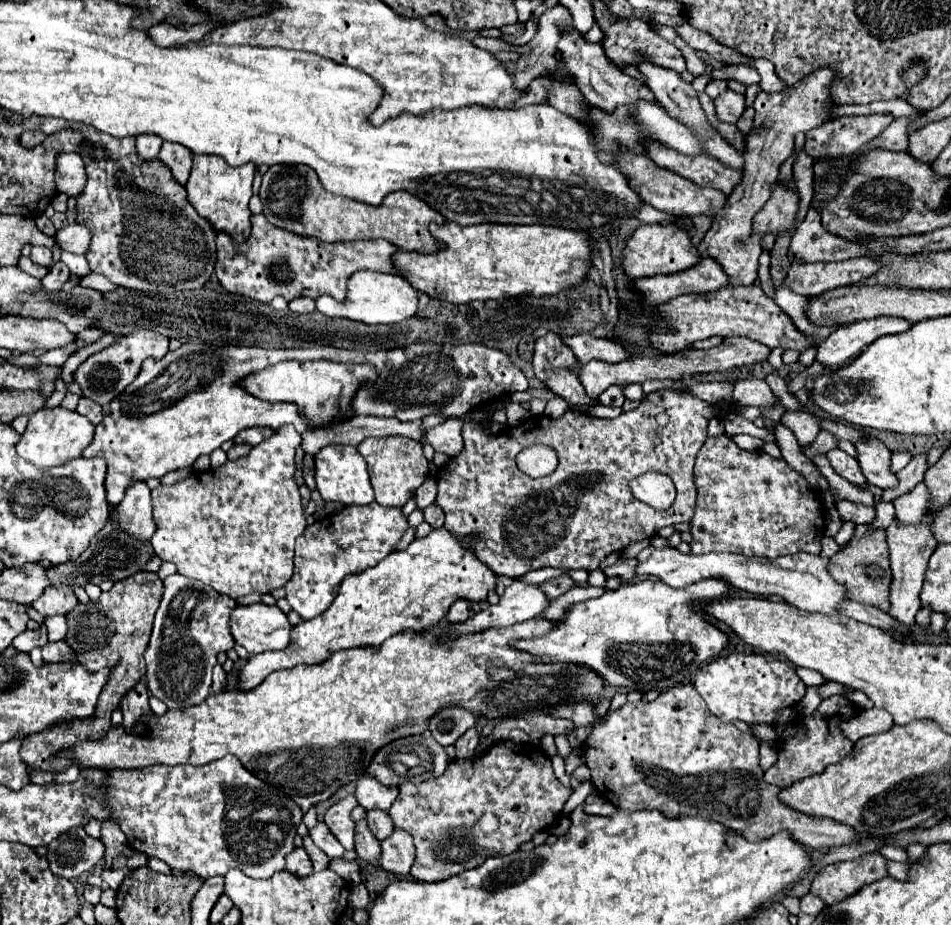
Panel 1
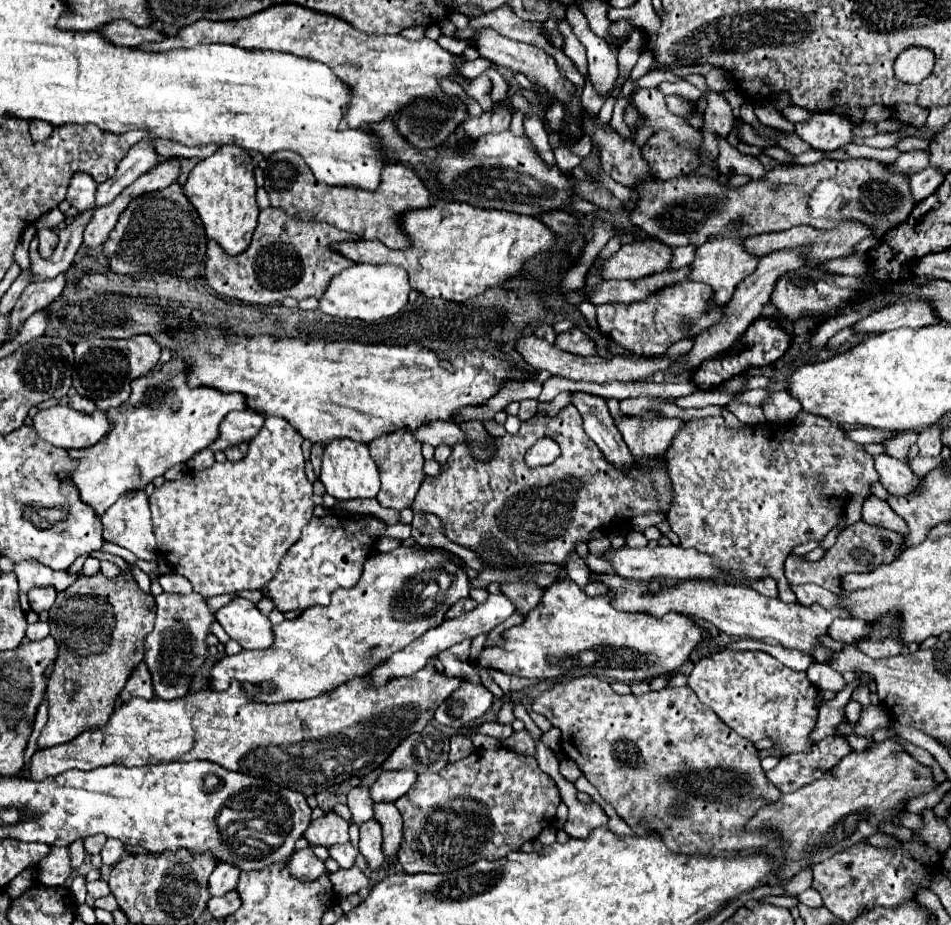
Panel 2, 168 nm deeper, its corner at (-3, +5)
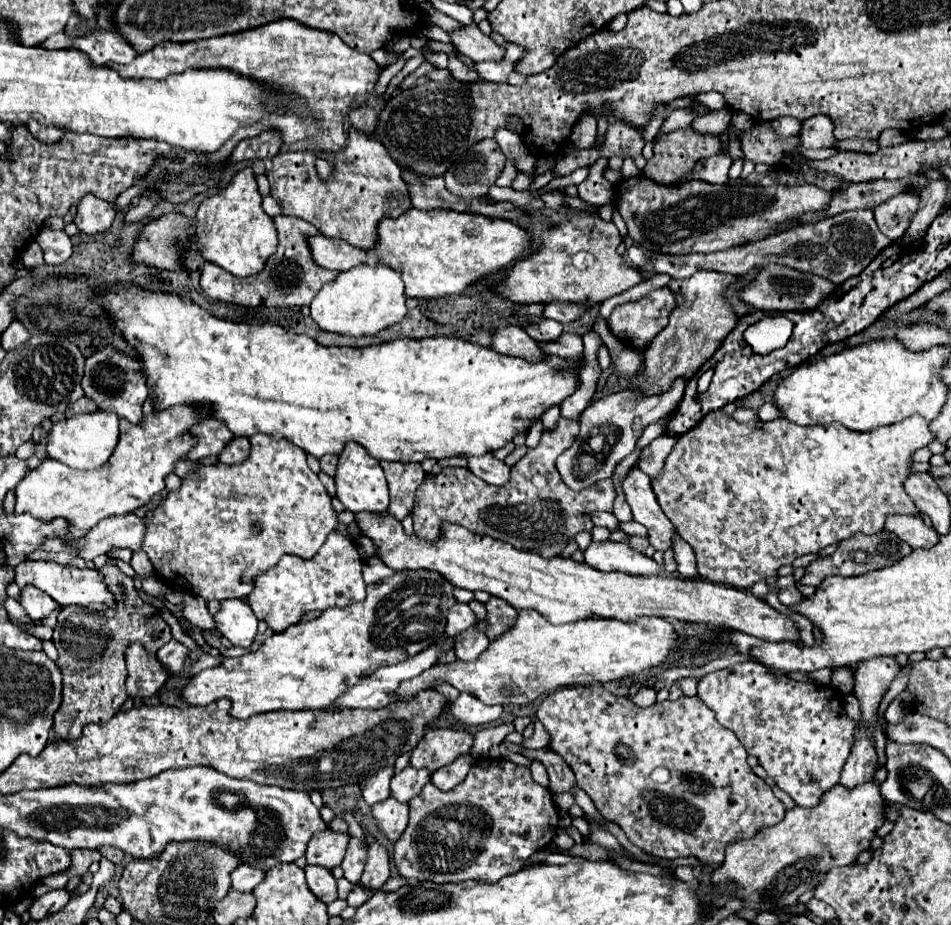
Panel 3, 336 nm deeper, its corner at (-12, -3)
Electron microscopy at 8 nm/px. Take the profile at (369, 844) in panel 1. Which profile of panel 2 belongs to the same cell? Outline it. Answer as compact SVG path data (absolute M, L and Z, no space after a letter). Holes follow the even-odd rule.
M354 787L348 793L348 807L352 811L352 823L362 825L364 821L370 821L374 817L374 801L370 799L368 789L358 789Z

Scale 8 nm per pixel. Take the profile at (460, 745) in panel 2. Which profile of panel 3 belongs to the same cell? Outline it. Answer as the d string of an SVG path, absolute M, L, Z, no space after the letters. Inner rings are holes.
M463 755L459 759L455 759L451 765L445 765L441 769L433 771L431 783L441 791L451 791L455 785L459 785L467 777L467 773L471 769L471 763L473 763L473 759L469 755Z

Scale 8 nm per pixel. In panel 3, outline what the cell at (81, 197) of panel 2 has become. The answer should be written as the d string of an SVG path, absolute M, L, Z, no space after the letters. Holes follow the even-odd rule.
M87 195L81 199L73 223L77 225L81 233L97 235L97 233L107 231L113 219L115 219L115 207L111 203Z

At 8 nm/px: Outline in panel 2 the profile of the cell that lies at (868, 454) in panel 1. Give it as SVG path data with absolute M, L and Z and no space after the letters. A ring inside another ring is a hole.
M874 455L874 465L880 475L880 483L884 485L884 489L888 493L910 495L910 493L918 491L922 479L914 477L914 473L910 471L906 461L894 459L890 455Z

